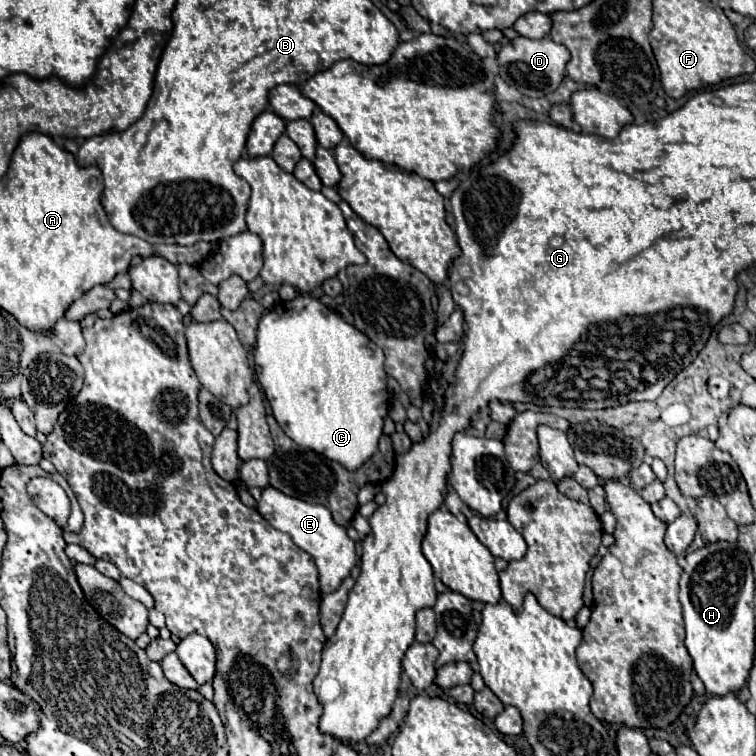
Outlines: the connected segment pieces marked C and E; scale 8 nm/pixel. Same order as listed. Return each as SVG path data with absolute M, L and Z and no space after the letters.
M299 294L295 300L283 302L271 312L265 312L257 326L255 374L271 404L277 424L299 446L315 450L317 454L343 464L347 470L357 470L377 452L377 442L383 434L383 422L389 412L383 362L385 356L377 344L309 294Z
M267 486L263 490L259 504L257 504L257 510L273 528L287 532L301 550L305 550L307 554L313 556L317 570L319 570L321 594L335 592L341 586L341 582L351 574L351 568L355 566L355 560L357 560L355 544L353 544L353 540L349 540L347 530L333 522L331 512L325 506L309 504L309 502L303 502L299 498L285 496L283 492Z

